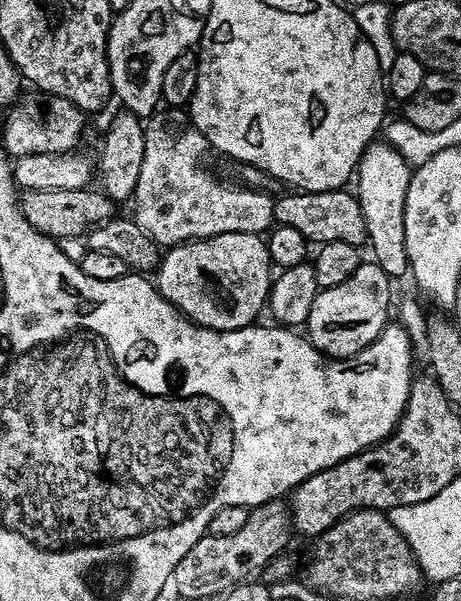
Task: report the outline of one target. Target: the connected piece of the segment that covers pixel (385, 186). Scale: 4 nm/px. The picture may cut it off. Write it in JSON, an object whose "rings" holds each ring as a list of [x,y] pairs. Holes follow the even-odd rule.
{"rings":[[[373,142],[362,154],[354,176],[354,195],[362,206],[362,218],[366,218],[367,247],[372,247],[371,259],[390,278],[409,275],[406,258],[406,190],[410,186],[413,169],[391,144]],[[381,143],[381,144],[380,144]]]}

